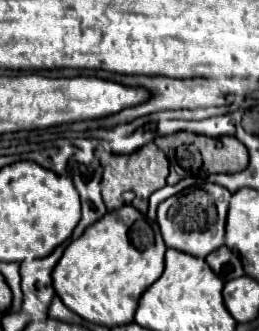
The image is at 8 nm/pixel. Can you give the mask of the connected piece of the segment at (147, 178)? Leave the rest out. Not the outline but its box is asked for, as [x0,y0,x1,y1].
[99,144,169,210]

